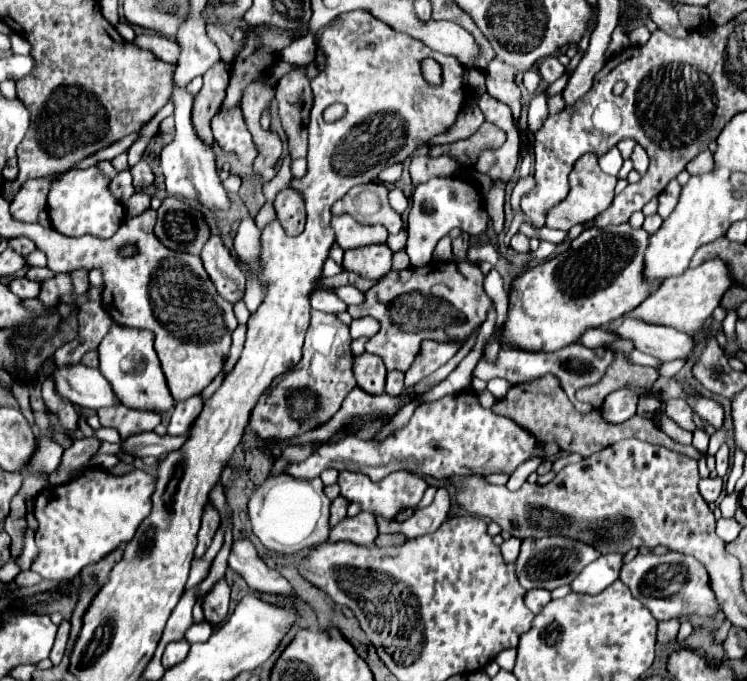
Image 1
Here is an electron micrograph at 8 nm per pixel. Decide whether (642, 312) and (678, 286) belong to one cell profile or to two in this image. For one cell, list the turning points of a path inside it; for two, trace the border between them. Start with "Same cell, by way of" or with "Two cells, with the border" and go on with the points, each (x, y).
Same cell, by way of (665, 303)

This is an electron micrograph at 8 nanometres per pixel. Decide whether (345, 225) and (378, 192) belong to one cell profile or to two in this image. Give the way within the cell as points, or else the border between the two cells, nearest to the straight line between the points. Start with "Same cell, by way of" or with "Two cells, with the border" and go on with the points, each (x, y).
Two cells, with the border (333, 215), (349, 213), (360, 224), (380, 225), (389, 234)

